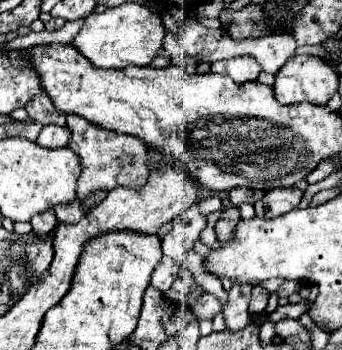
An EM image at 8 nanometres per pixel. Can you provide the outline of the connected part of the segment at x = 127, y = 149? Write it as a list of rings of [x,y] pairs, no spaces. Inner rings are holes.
[[[69,115],[67,127],[71,129],[69,149],[81,159],[81,175],[77,181],[77,197],[85,199],[97,189],[111,191],[113,187],[141,187],[149,177],[149,149],[133,135],[119,135],[115,131],[99,129],[83,117]]]

